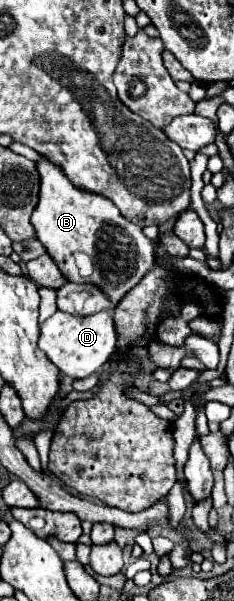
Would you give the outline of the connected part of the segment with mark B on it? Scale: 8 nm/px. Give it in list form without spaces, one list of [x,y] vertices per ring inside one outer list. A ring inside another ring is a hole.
[[[47,158],[37,162],[37,170],[41,174],[41,192],[31,222],[39,242],[69,282],[89,282],[117,304],[153,268],[155,254],[151,240],[141,232],[141,226],[123,218],[111,200],[77,190],[61,168],[53,166]],[[77,254],[89,258],[75,258]]]

